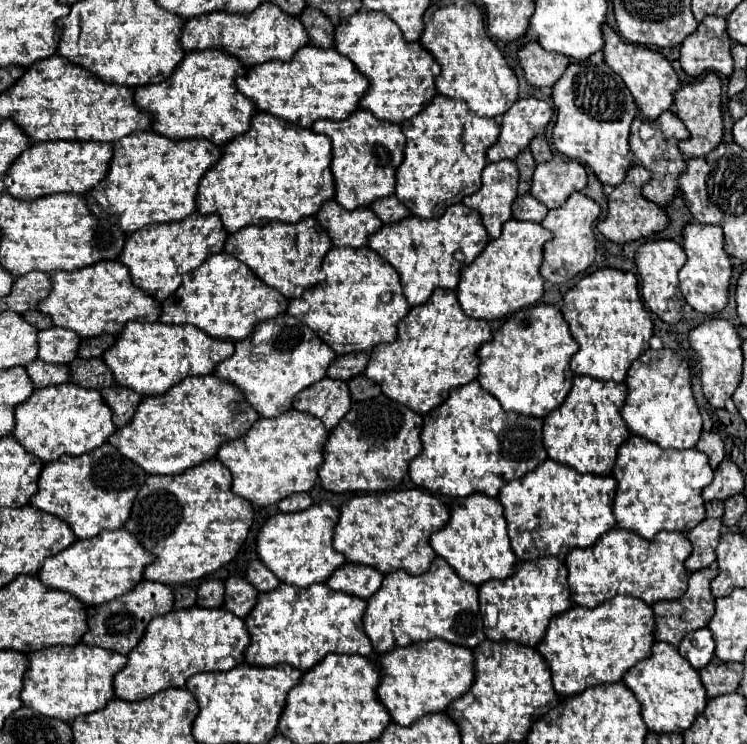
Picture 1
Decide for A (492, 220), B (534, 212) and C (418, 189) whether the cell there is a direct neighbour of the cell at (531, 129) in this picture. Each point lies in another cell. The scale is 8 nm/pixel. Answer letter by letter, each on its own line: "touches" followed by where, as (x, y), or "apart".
A: touches (501, 160)
B: apart
C: touches (493, 143)

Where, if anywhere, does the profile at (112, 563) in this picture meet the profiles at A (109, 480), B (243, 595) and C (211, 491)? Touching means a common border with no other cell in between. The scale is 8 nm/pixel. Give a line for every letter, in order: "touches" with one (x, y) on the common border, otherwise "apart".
A: touches (99, 532)
B: apart
C: touches (141, 546)

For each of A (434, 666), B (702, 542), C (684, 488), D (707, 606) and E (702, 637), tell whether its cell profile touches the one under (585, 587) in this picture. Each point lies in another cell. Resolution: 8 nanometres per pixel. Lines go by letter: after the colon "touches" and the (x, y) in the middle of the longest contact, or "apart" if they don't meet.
A: apart
B: touches (689, 553)
C: touches (646, 538)
D: touches (676, 598)
E: apart

